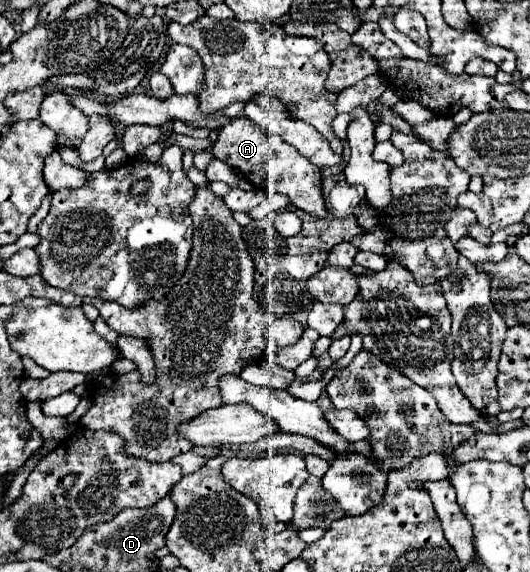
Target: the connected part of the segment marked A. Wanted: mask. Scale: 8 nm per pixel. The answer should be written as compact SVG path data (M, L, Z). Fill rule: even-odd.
M236 117L230 123L222 125L222 131L218 131L218 139L214 141L212 153L216 159L236 169L242 177L248 177L248 181L256 189L262 189L264 185L266 193L288 195L292 205L308 211L312 217L326 217L320 187L320 169L310 161L306 161L292 145L282 141L278 135L258 129L258 125L254 125L254 121L250 121L248 117Z

